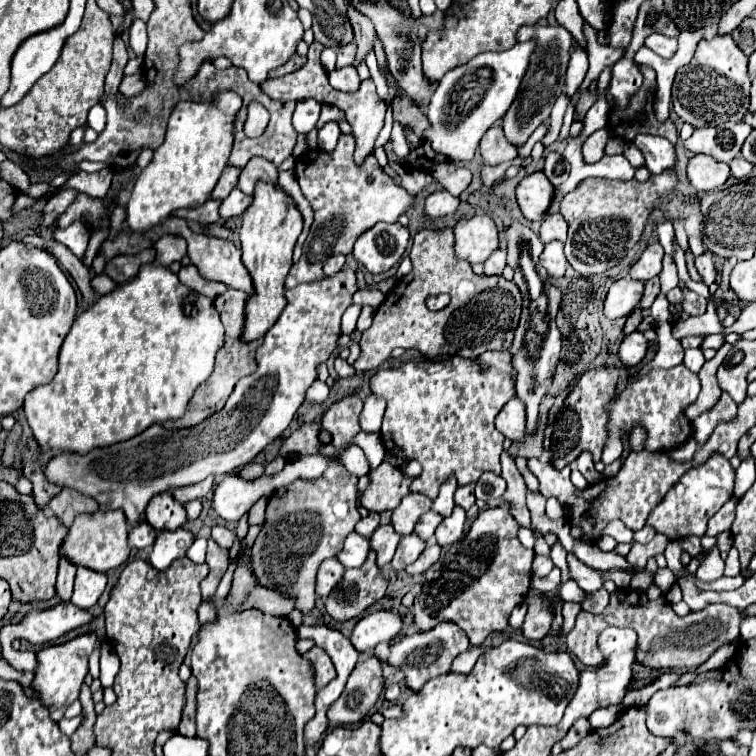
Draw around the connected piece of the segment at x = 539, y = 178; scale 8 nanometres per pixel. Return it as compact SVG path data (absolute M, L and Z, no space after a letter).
M532 172L522 178L516 188L516 200L522 216L530 222L542 220L554 198L554 186L544 172Z

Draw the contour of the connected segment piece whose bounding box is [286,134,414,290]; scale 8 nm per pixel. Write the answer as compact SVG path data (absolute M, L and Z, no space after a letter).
M342 134L342 138L338 138L338 146L332 152L316 148L308 150L296 160L296 180L304 198L314 210L314 222L304 242L302 258L292 264L292 270L286 276L286 290L298 286L300 282L314 282L318 278L324 278L322 266L328 256L352 252L352 246L362 232L378 222L396 222L398 216L412 206L414 196L408 194L402 186L394 184L394 180L382 172L372 154L362 166L354 164L352 154L354 136Z

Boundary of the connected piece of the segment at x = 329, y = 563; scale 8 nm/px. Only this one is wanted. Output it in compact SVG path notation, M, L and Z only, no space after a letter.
M336 558L322 562L322 566L318 568L318 578L316 578L316 594L320 598L326 598L330 590L336 586L336 582L342 578L342 574L344 574L344 568Z

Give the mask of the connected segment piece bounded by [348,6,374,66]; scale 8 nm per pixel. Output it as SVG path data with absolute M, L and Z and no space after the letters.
M348 6L348 18L350 18L350 24L354 28L354 42L358 46L356 60L354 60L354 66L358 66L360 62L364 62L366 54L374 50L374 26L368 18L364 18L352 6Z

